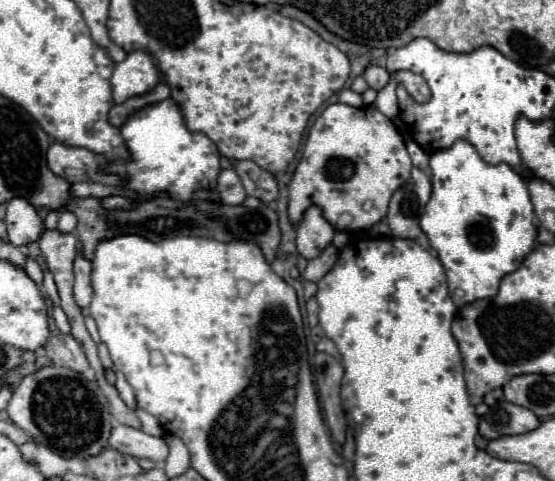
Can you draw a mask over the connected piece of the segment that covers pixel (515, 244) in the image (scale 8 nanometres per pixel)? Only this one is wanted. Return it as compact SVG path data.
M463 139L455 141L449 149L439 149L431 155L431 181L433 193L419 225L445 267L453 303L463 307L475 299L493 297L499 289L499 281L507 273L513 273L523 263L523 257L527 257L527 253L531 253L535 247L533 205L529 199L527 183L507 163L485 163L477 149Z

